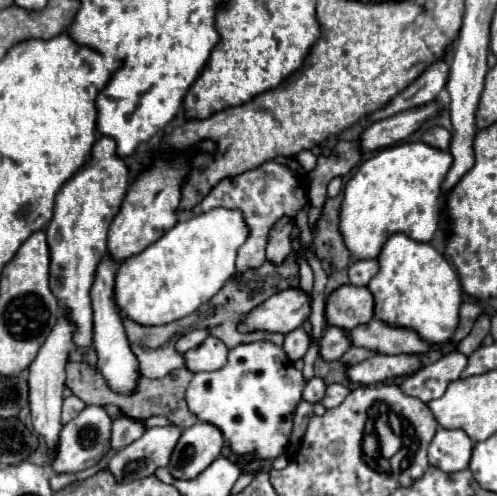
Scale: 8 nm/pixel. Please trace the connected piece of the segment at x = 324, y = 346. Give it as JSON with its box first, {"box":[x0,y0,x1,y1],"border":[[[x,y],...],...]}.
{"box":[321,327,351,361],"border":[[[329,327],[325,337],[321,337],[321,355],[325,361],[333,361],[343,357],[351,347],[351,339],[347,339],[347,333],[339,327]]]}

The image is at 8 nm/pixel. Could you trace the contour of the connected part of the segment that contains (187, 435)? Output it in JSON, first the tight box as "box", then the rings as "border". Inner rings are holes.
{"box":[167,423,223,479],"border":[[[195,423],[179,437],[167,471],[175,479],[195,479],[199,471],[205,471],[221,453],[223,435],[211,423]]]}

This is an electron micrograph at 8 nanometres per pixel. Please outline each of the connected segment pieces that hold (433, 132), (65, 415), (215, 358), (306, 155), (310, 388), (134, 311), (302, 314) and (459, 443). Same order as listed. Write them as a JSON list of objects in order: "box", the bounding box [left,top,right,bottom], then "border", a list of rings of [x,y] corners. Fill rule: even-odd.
[{"box":[423,127,451,151],"border":[[[429,127],[425,133],[423,133],[423,141],[431,147],[437,147],[437,149],[443,149],[447,151],[449,149],[449,143],[451,143],[451,133],[445,129],[445,127]]]},{"box":[61,395,85,425],"border":[[[71,395],[71,397],[67,397],[65,401],[63,401],[63,413],[61,413],[61,423],[65,425],[65,423],[69,423],[71,419],[75,419],[75,415],[79,415],[79,411],[83,411],[85,409],[85,403],[79,399],[79,397],[75,397],[75,395]]]},{"box":[185,335,227,371],"border":[[[209,335],[199,347],[185,353],[185,365],[189,371],[217,371],[227,363],[227,347],[225,343],[219,343],[213,335]]]},{"box":[295,151,317,173],"border":[[[301,151],[295,159],[299,161],[299,165],[301,165],[307,173],[309,173],[309,171],[313,171],[313,169],[315,169],[315,165],[317,165],[317,157],[315,157],[311,151]]]},{"box":[303,377,327,403],"border":[[[313,377],[313,379],[309,379],[309,383],[303,391],[303,399],[311,401],[311,403],[317,403],[317,401],[323,399],[325,389],[327,389],[327,383],[321,377]]]},{"box":[115,209,247,325],"border":[[[211,209],[207,213],[195,215],[187,221],[179,221],[171,231],[167,231],[161,239],[151,243],[137,255],[127,257],[115,275],[115,303],[117,307],[139,325],[167,325],[177,321],[189,313],[193,313],[199,305],[207,303],[235,273],[235,257],[237,249],[247,239],[247,225],[243,223],[241,211],[229,209]]]},{"box":[241,287,311,333],"border":[[[299,287],[275,293],[271,299],[255,307],[241,323],[241,331],[279,331],[289,333],[301,327],[311,315],[311,295]]]},{"box":[429,429,473,471],"border":[[[439,429],[429,445],[429,463],[441,471],[461,471],[471,461],[473,441],[463,429]]]}]

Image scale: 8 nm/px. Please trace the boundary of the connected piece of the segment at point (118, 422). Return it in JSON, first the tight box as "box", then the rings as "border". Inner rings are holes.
{"box":[111,417,145,449],"border":[[[119,417],[113,419],[113,435],[111,435],[111,447],[113,449],[123,449],[129,443],[133,443],[135,439],[139,439],[145,433],[145,427],[141,425],[141,421],[129,419],[129,417]]]}

